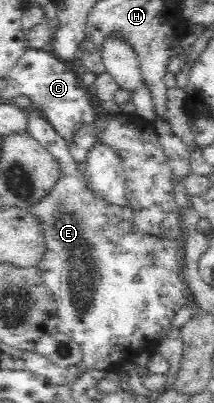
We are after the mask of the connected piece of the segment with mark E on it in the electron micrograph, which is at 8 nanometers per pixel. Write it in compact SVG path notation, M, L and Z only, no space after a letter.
M33 110L30 115L27 116L28 120L28 133L35 139L43 148L49 150L51 156L55 157L59 161L59 169L61 169L61 178L57 180L55 188L49 192L49 196L45 196L43 200L39 200L37 204L33 204L29 208L29 212L33 213L41 223L43 223L43 238L47 243L47 252L45 252L44 260L37 266L43 282L51 289L53 296L55 297L56 314L59 319L59 332L63 332L65 336L69 336L71 340L74 340L82 349L82 359L79 362L79 366L84 371L93 368L93 370L103 370L103 372L116 372L120 370L125 364L136 363L137 357L146 351L150 351L156 341L161 341L166 332L172 327L171 321L176 312L184 304L184 296L182 295L182 288L185 286L183 279L181 279L181 269L179 269L179 263L177 263L176 248L179 245L185 246L183 240L164 240L155 235L148 235L147 233L141 233L143 235L143 246L133 246L133 236L129 232L129 223L131 220L123 221L123 224L105 224L109 220L115 220L120 215L121 207L119 210L115 210L115 206L109 204L106 200L91 192L89 188L86 188L86 180L81 171L77 170L76 163L71 154L67 150L67 141L57 133L57 130L53 127L53 124L38 110Z

